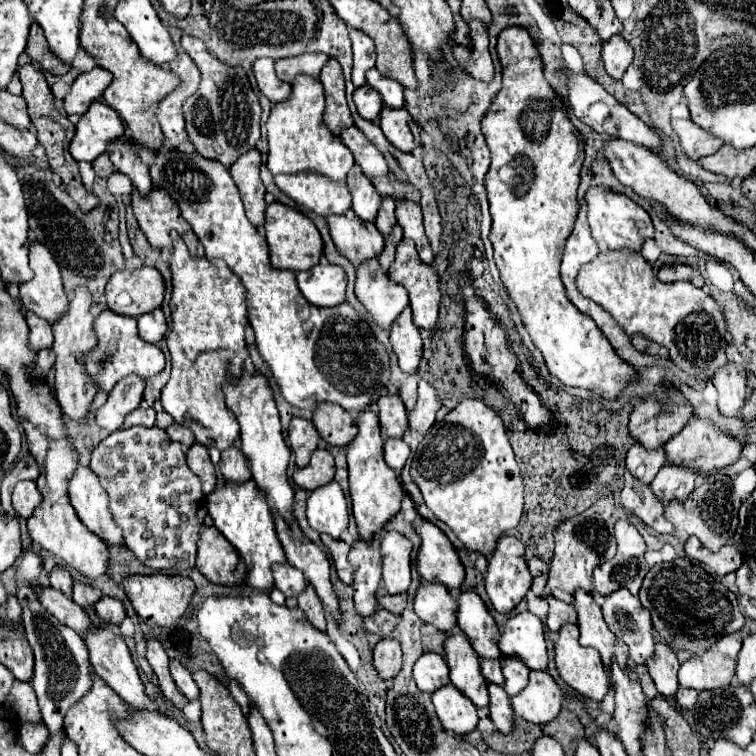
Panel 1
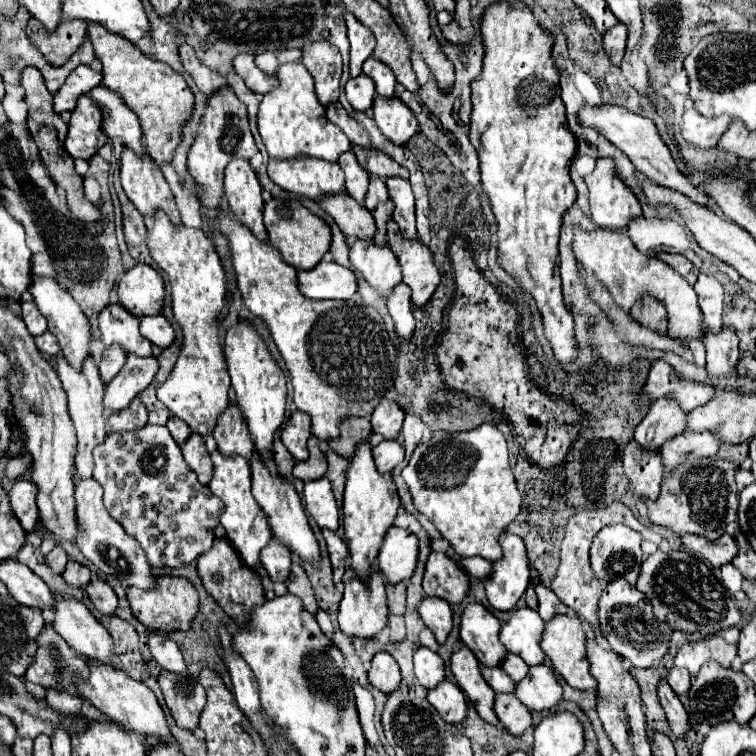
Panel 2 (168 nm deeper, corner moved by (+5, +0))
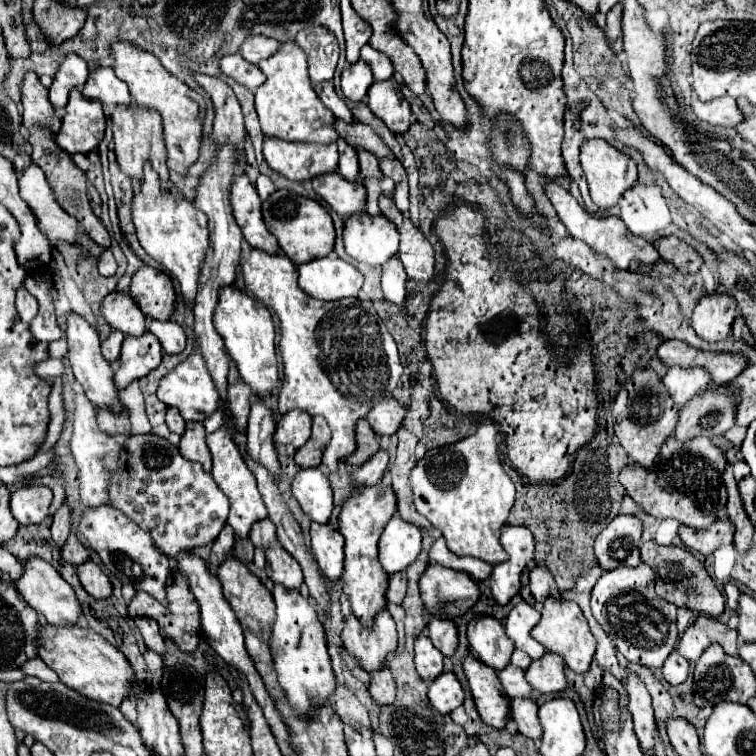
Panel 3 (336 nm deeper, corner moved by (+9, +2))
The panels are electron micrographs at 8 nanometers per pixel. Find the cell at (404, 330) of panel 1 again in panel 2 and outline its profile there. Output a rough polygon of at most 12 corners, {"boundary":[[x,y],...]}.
{"boundary":[[396,284],[388,310],[396,332],[408,340],[414,332],[410,288]]}

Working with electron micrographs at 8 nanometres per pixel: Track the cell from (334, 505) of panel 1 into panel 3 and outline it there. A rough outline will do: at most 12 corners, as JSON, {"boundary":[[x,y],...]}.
{"boundary":[[320,468],[300,470],[292,494],[314,522],[328,522],[332,488]]}

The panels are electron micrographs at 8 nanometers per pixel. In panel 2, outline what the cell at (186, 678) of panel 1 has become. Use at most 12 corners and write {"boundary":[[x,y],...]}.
{"boundary":[[150,634],[154,660],[170,672],[186,672],[174,640]]}

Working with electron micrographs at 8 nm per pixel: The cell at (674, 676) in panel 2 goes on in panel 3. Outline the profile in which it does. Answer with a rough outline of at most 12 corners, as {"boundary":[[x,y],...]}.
{"boundary":[[670,654],[662,666],[672,686],[688,678],[690,664],[680,654]]}

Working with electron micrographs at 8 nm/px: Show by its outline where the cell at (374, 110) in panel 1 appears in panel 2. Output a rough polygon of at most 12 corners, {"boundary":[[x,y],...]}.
{"boundary":[[364,74],[346,82],[346,98],[354,110],[366,112],[376,96]]}

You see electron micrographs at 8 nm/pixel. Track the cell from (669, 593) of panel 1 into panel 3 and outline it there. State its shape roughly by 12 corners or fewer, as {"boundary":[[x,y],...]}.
{"boundary":[[642,542],[656,594],[708,618],[726,598],[690,550]]}

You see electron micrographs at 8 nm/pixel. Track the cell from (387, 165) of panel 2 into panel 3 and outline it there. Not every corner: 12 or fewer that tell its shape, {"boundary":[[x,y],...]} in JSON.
{"boundary":[[336,120],[336,130],[356,150],[394,158],[372,128]]}

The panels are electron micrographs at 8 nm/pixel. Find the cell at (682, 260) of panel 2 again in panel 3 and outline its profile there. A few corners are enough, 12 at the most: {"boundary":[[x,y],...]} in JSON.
{"boundary":[[674,236],[656,240],[676,272],[696,274],[702,258]]}

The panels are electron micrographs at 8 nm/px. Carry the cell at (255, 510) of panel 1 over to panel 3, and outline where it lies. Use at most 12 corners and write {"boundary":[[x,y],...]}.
{"boundary":[[226,430],[206,436],[212,478],[230,500],[236,544],[268,518],[256,478]]}

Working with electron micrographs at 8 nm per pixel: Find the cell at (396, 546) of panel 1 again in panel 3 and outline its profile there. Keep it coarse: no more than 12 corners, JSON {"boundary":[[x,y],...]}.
{"boundary":[[392,518],[378,542],[388,574],[420,554],[420,530]]}

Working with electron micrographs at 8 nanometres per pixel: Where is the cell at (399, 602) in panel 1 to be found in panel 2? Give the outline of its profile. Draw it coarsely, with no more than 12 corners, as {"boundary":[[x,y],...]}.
{"boundary":[[386,584],[388,608],[404,614],[406,584]]}

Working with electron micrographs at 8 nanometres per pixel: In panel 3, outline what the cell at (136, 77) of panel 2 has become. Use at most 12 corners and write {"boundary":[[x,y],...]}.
{"boundary":[[130,42],[110,44],[136,106],[162,116],[168,170],[198,158],[204,98]]}

